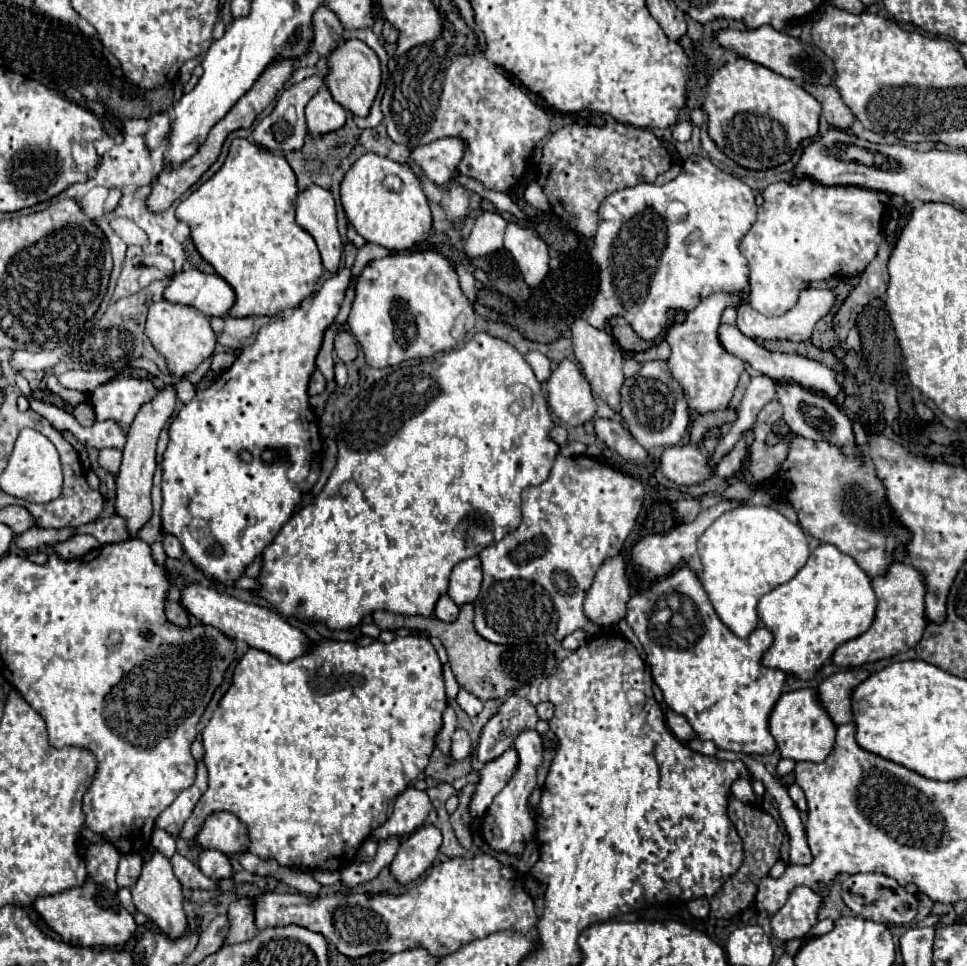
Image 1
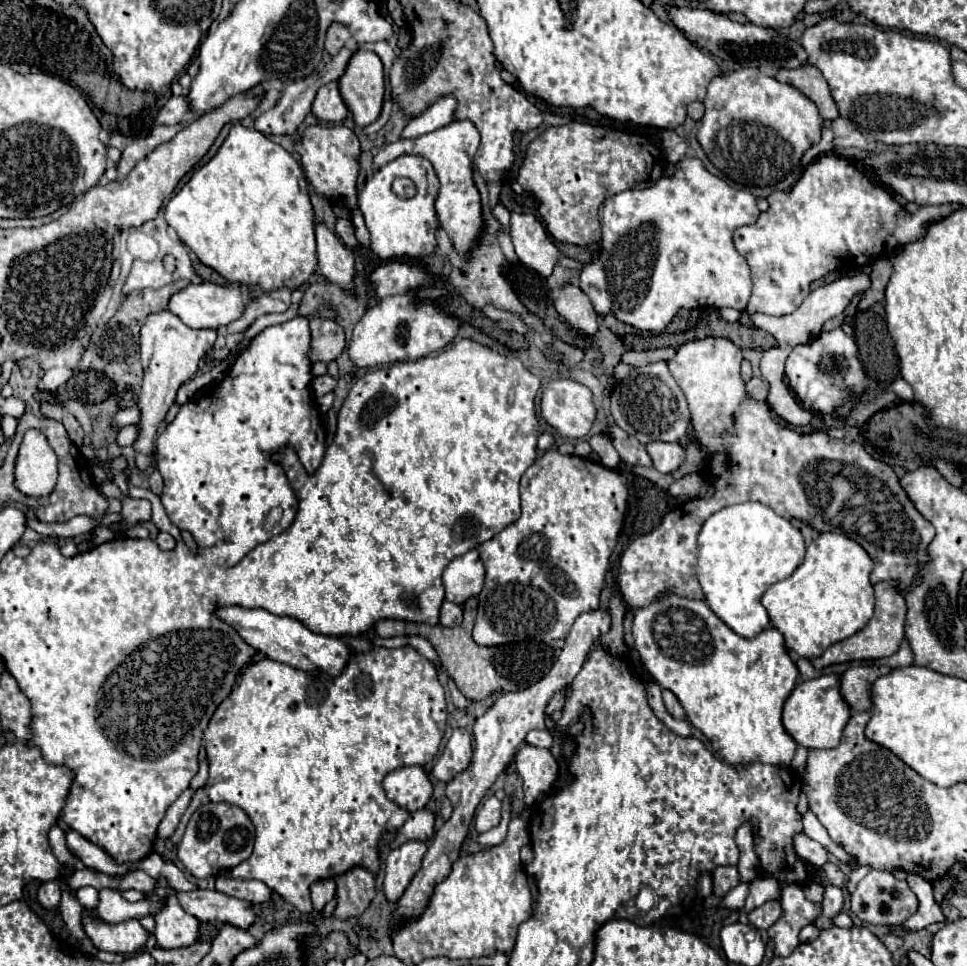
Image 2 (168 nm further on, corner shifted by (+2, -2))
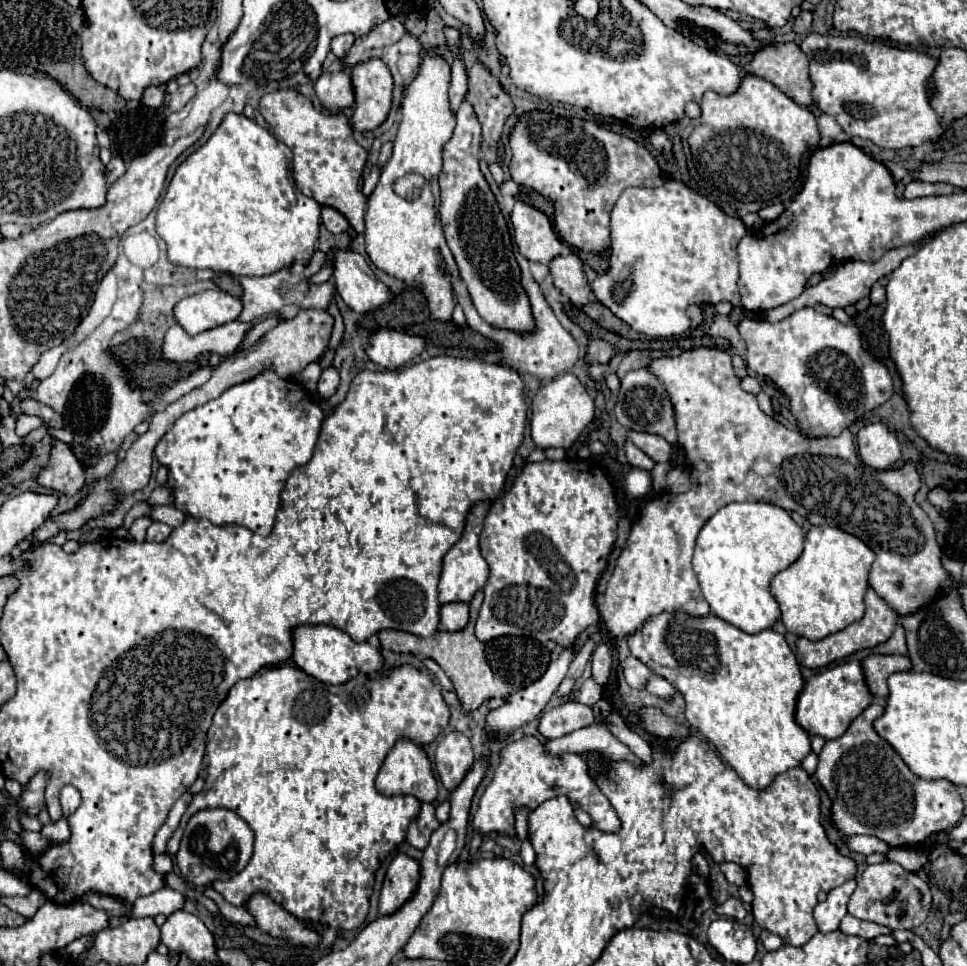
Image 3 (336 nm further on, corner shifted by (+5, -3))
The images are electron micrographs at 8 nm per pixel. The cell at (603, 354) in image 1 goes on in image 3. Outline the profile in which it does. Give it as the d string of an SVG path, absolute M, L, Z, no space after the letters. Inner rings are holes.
M572 252L568 256L558 256L550 262L550 272L554 280L554 288L568 296L574 308L584 308L584 304L592 302L592 288L584 276L582 260Z

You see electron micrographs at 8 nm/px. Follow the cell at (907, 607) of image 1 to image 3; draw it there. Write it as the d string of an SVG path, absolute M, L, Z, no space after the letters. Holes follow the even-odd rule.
M872 588L866 590L864 602L866 602L864 618L858 620L858 622L854 622L854 624L850 624L848 628L844 628L844 630L840 630L840 632L836 632L836 634L830 634L830 636L826 636L826 638L818 640L818 642L810 642L810 640L806 640L806 638L798 638L798 654L800 654L800 660L802 660L802 664L804 664L806 668L824 668L824 666L828 666L830 662L842 660L842 658L846 658L846 656L850 656L850 654L854 654L854 652L858 652L858 650L876 648L878 644L884 644L884 642L892 636L892 632L894 632L894 628L896 628L896 624L898 624L898 614L896 614L896 610L890 608Z

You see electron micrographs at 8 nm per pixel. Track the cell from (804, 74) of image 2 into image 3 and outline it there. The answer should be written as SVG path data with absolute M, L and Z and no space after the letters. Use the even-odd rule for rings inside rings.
M772 44L758 52L752 62L752 74L776 84L786 96L800 106L812 106L812 80L808 74L808 60L794 44Z

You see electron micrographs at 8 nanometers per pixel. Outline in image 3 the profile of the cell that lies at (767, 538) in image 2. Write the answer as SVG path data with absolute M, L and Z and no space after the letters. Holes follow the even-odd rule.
M736 502L720 508L700 530L692 560L710 612L746 634L772 628L780 618L780 608L770 594L770 580L794 564L802 548L802 528L774 504Z

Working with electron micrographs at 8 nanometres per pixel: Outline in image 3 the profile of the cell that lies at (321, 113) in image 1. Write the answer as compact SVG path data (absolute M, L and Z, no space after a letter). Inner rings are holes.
M326 72L322 74L316 84L314 92L326 110L344 110L354 104L354 90L350 76L346 72Z

